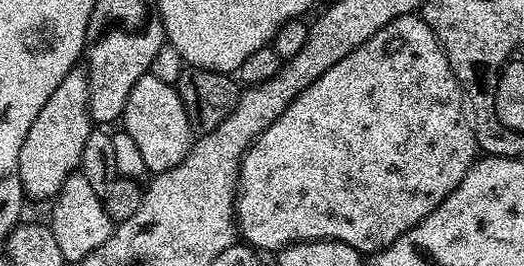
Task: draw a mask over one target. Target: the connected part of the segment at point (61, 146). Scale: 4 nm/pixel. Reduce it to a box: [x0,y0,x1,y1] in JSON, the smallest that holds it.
[19,66,93,200]

